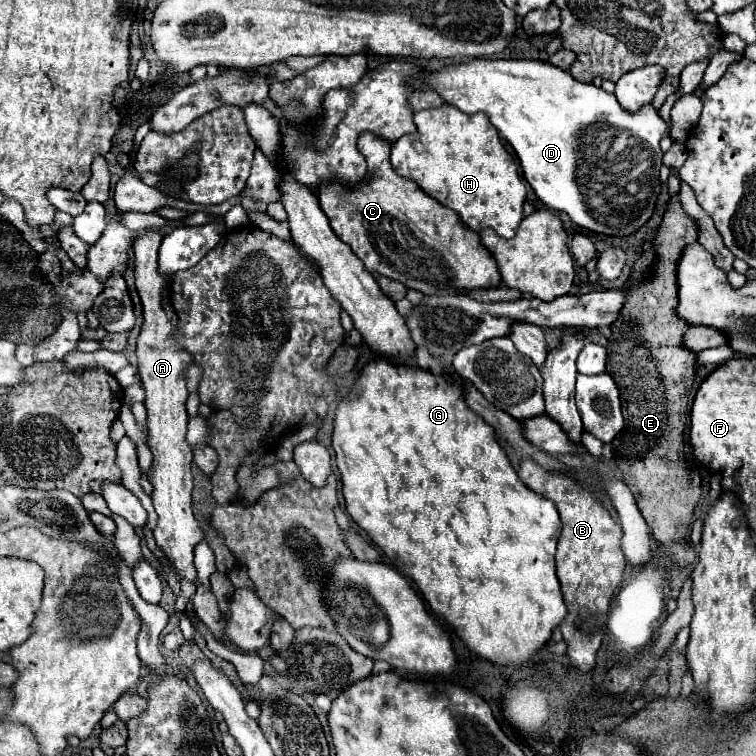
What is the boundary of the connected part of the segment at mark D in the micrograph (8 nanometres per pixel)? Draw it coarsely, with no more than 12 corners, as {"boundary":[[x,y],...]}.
{"boundary":[[526,59],[424,69],[548,207],[630,235],[670,127]]}

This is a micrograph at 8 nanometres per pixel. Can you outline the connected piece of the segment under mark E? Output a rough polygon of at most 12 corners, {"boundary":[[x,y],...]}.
{"boundary":[[670,199],[648,281],[610,327],[624,427],[612,453],[678,567],[700,471],[686,461],[696,353],[676,261],[696,223]]}

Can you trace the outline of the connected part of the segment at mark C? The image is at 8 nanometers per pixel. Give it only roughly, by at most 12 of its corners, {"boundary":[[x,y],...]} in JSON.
{"boundary":[[358,141],[318,201],[368,271],[424,295],[498,287],[478,233]]}

